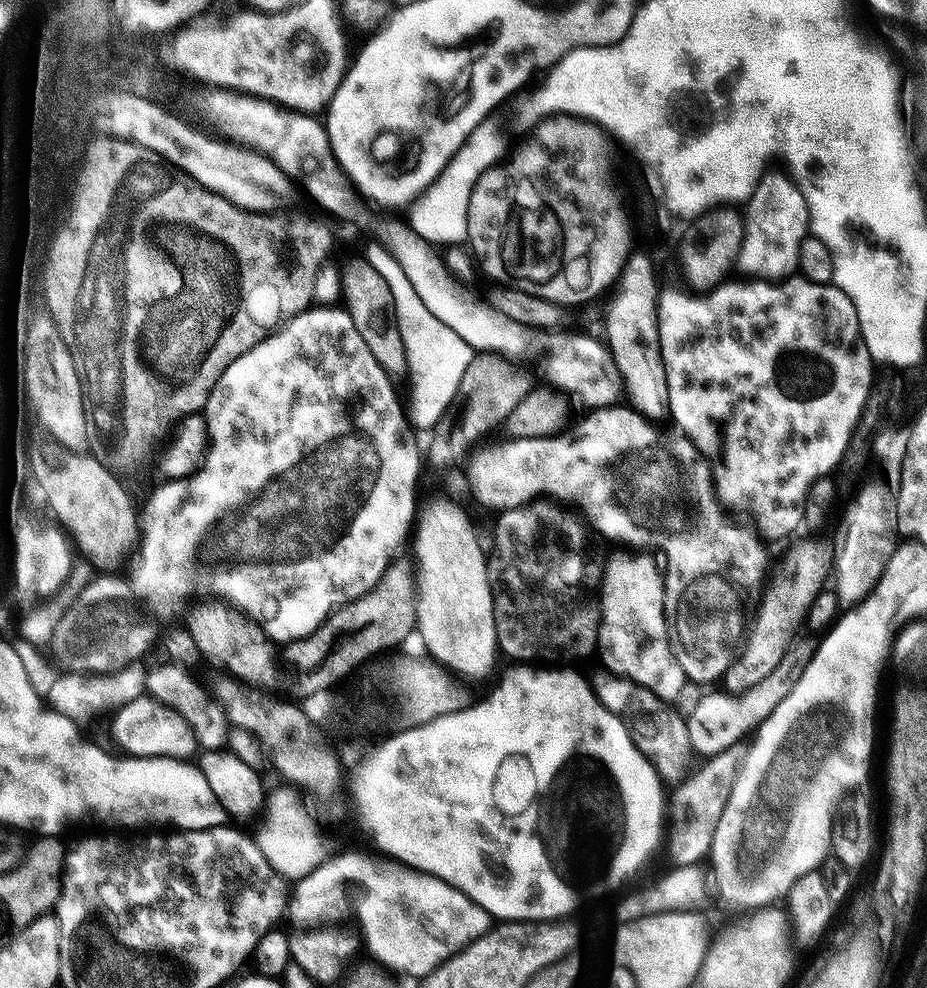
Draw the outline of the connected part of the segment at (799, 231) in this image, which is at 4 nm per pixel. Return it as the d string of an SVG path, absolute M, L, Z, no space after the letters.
M773 170L765 171L764 176L758 182L758 186L752 192L752 195L748 197L746 201L746 207L749 208L749 212L746 212L746 227L744 229L744 245L740 251L740 259L738 261L739 271L744 271L744 274L753 274L758 278L767 278L769 280L779 281L781 278L787 278L797 271L800 267L800 247L804 241L805 236L810 232L810 221L808 218L808 203L806 198L802 194L802 190L796 184L796 181L792 179L791 175L785 174L784 176L780 172L772 172Z

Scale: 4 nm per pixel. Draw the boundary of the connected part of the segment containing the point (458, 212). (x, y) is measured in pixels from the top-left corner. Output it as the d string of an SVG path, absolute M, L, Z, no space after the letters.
M483 120L475 128L472 136L456 152L454 159L448 163L442 175L417 200L408 214L408 224L411 228L433 246L458 246L468 239L469 230L469 200L473 188L484 173L491 171L502 156L501 143L489 129L489 122Z

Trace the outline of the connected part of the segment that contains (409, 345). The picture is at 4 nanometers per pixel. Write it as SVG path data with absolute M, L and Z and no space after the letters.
M374 240L362 252L364 259L382 278L390 288L392 307L397 328L407 354L409 379L414 384L414 392L422 399L437 403L438 407L447 409L454 396L460 392L462 376L470 365L474 355L473 348L448 328L442 320L428 312L424 302L418 297L416 289L408 281L404 270L397 260L383 247L381 241Z

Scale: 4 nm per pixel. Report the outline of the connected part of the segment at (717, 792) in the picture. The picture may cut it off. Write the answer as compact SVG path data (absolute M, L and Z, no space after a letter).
M743 741L734 743L726 750L709 757L705 761L706 767L700 769L697 774L687 775L684 782L677 785L676 798L690 809L692 816L678 834L678 848L682 852L680 860L683 865L695 865L709 855L712 838L722 816L723 806L732 792L733 780L744 758L745 749Z

